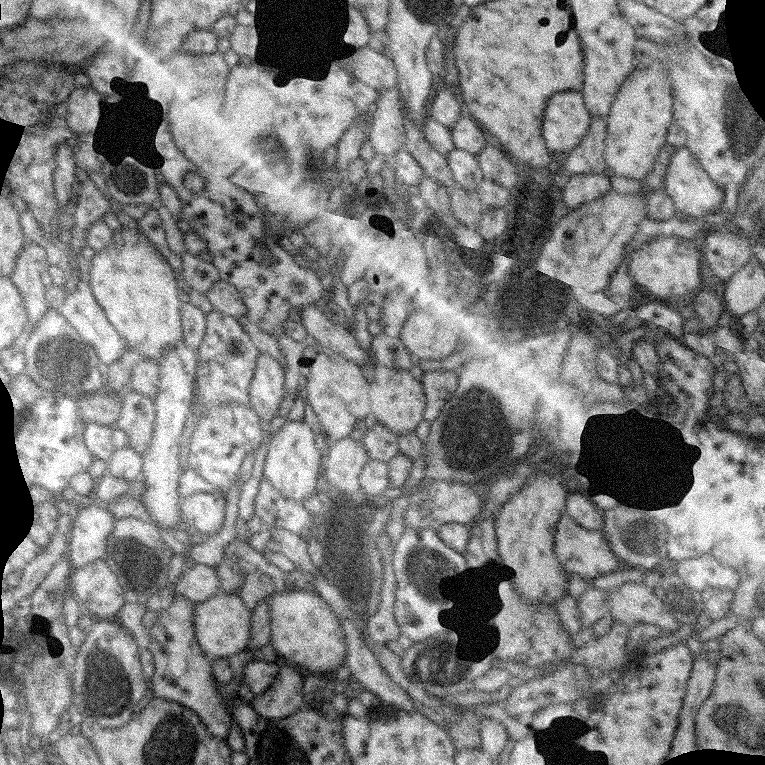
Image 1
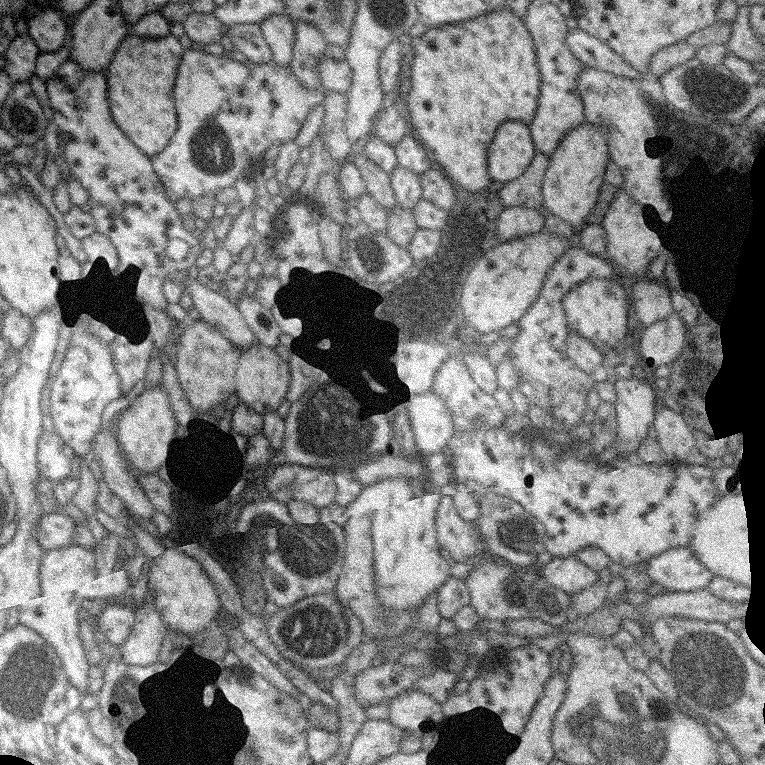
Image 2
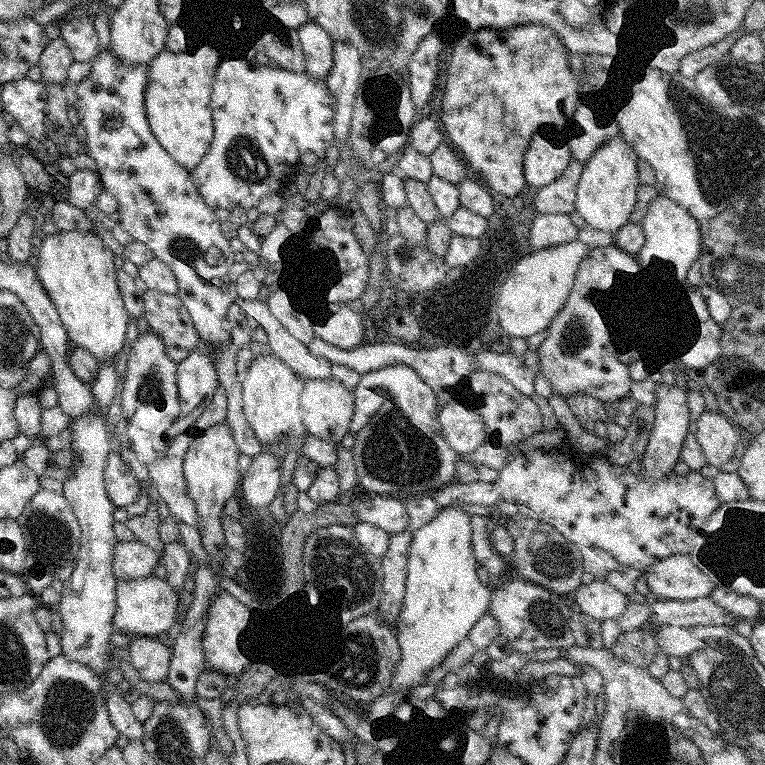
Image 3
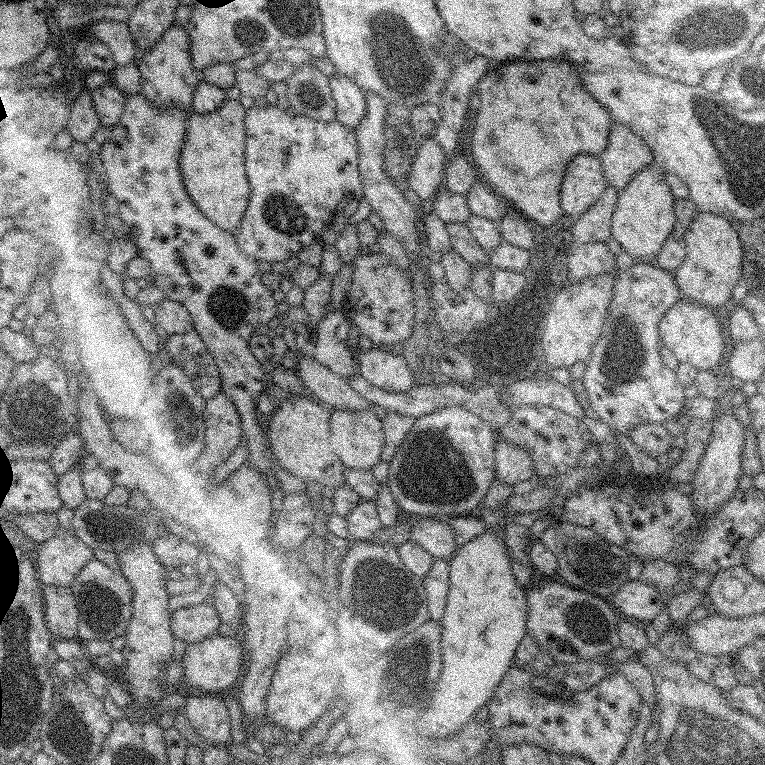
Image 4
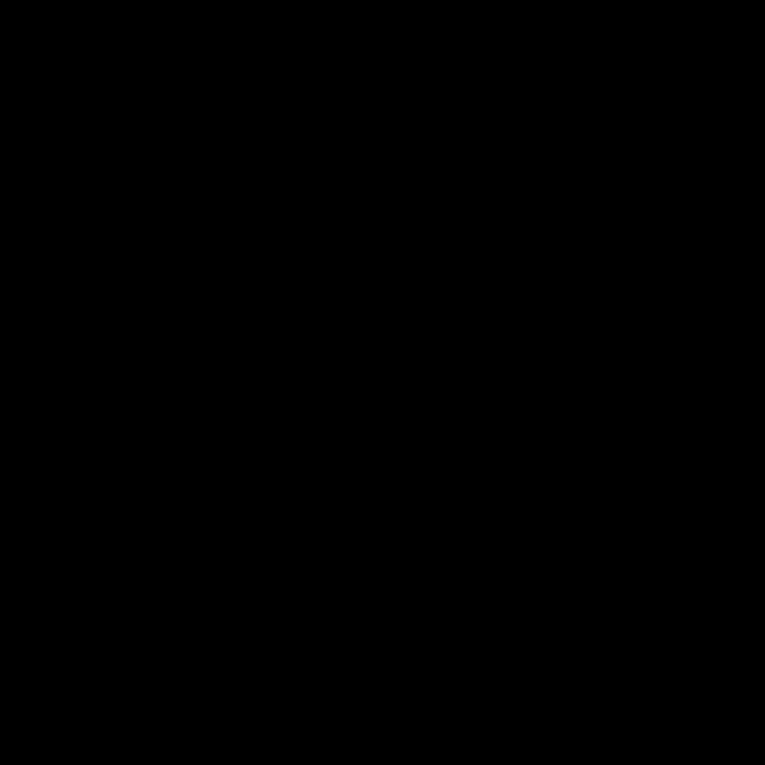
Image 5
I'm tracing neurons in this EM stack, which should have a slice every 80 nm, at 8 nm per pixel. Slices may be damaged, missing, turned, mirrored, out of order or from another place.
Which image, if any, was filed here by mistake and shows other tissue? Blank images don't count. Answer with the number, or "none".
none

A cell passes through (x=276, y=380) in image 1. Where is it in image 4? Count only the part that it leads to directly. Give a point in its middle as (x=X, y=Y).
(x=223, y=427)

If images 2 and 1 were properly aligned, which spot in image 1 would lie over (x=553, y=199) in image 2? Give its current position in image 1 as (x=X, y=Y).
(x=614, y=166)

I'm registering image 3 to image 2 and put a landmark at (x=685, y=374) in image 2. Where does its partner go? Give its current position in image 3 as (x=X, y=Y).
(x=724, y=373)

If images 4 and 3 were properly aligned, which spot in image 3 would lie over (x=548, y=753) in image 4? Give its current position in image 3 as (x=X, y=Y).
(x=490, y=742)

